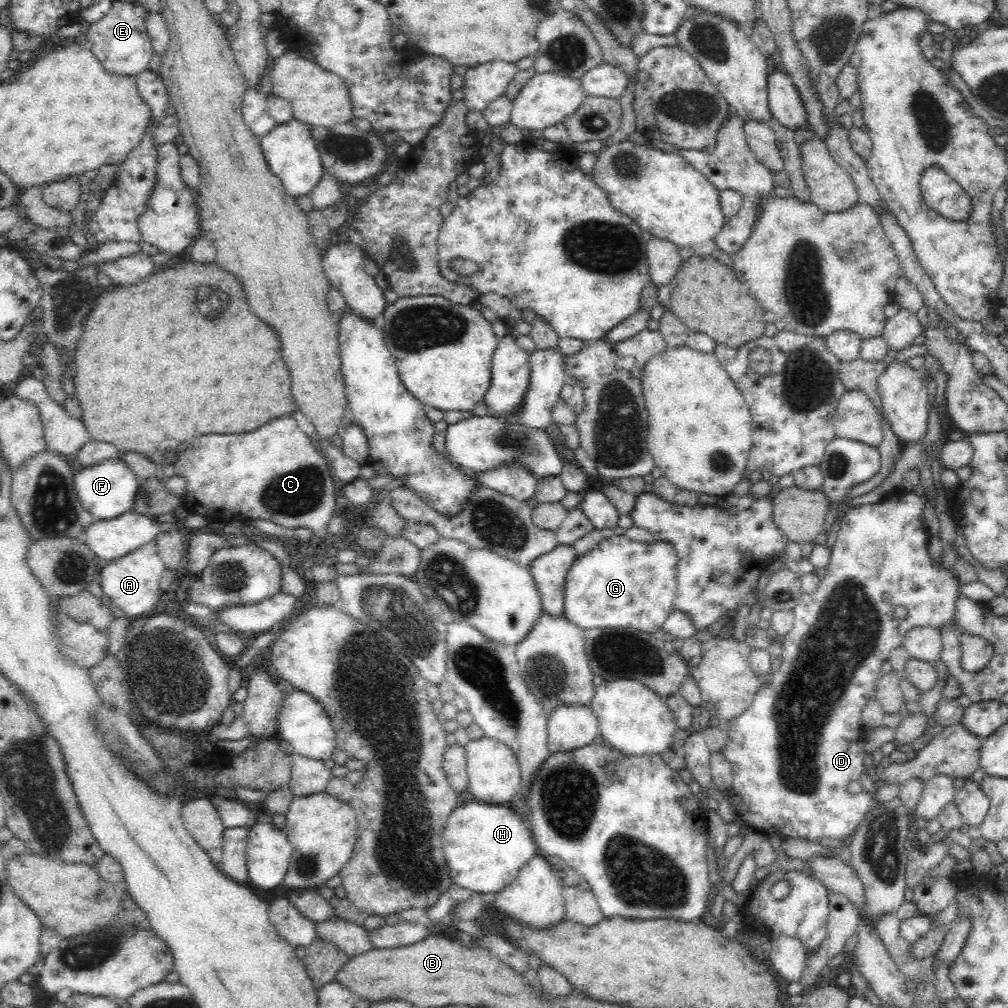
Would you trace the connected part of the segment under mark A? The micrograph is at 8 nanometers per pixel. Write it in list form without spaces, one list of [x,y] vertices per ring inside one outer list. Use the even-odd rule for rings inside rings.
[[[150,541],[126,556],[109,561],[102,568],[98,582],[104,592],[104,599],[112,608],[124,612],[129,618],[150,615],[163,597],[158,586],[164,569],[165,564],[158,554],[156,543]]]

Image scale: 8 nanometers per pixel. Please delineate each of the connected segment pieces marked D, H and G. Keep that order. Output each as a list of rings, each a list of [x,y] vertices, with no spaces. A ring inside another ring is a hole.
[[[914,491],[902,494],[900,498],[888,497],[888,500],[876,502],[876,504],[864,504],[848,510],[839,522],[840,531],[834,548],[831,549],[831,557],[826,567],[826,575],[821,578],[816,592],[812,594],[802,593],[799,603],[792,610],[795,621],[792,630],[788,634],[781,636],[783,652],[780,656],[779,668],[769,682],[761,685],[758,692],[754,695],[752,704],[731,719],[724,726],[727,731],[727,744],[723,747],[722,753],[726,760],[731,764],[733,770],[733,783],[726,794],[729,800],[738,806],[739,815],[745,826],[754,826],[762,828],[766,832],[774,832],[783,839],[796,840],[805,838],[813,843],[822,844],[826,841],[829,844],[838,844],[841,841],[849,841],[854,831],[860,823],[866,818],[867,812],[875,804],[874,790],[877,787],[877,781],[865,779],[867,767],[864,766],[864,757],[868,754],[864,748],[862,738],[865,733],[865,726],[862,722],[862,709],[870,699],[875,698],[876,681],[882,676],[882,662],[887,660],[892,649],[898,648],[903,644],[904,635],[914,628],[914,626],[932,626],[940,628],[944,624],[954,622],[956,600],[960,597],[958,591],[958,578],[949,572],[941,564],[932,563],[928,555],[930,535],[924,527],[922,518],[927,500],[923,496],[918,496]],[[898,606],[908,611],[908,615],[900,620],[895,616]],[[862,781],[863,789],[861,793],[851,794],[848,791],[850,782]]]
[[[466,802],[451,813],[444,828],[443,851],[453,882],[486,894],[500,892],[538,852],[534,837],[514,808],[487,802]]]
[[[625,535],[604,537],[596,548],[578,554],[564,578],[564,617],[582,629],[629,627],[645,633],[661,630],[666,619],[674,612],[674,598],[677,590],[677,554],[672,543],[633,542]]]

